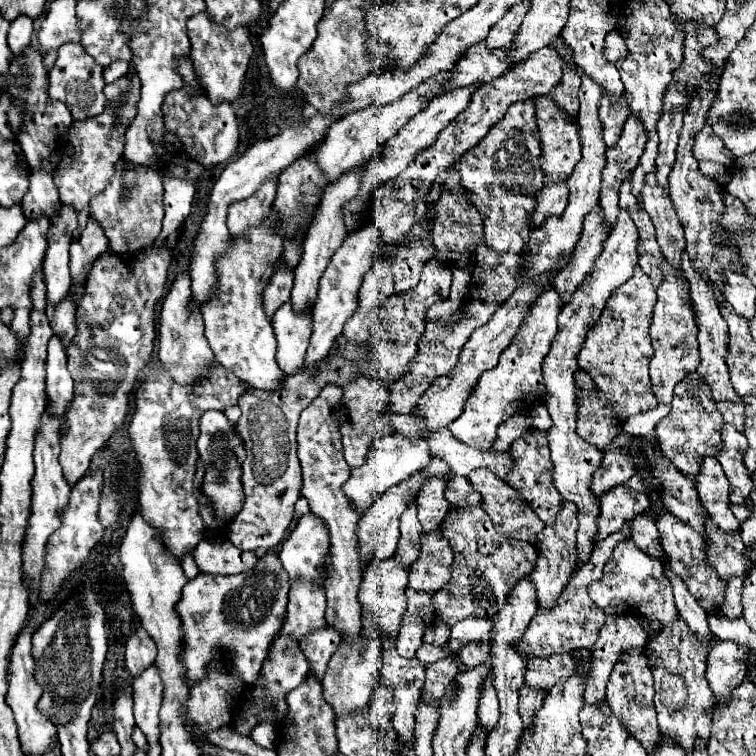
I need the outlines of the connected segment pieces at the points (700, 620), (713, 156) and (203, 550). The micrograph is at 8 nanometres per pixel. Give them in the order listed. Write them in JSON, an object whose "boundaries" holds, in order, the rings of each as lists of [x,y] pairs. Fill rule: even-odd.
{"boundaries":[[[[662,555],[662,561],[666,565],[666,577],[672,585],[672,593],[674,593],[674,603],[676,603],[676,609],[680,613],[680,619],[690,623],[690,627],[694,627],[694,631],[698,631],[698,635],[702,635],[702,639],[710,639],[710,643],[714,643],[714,635],[708,627],[708,615],[706,611],[698,605],[698,601],[690,595],[688,587],[684,585],[684,581],[670,571],[670,563],[668,563],[668,557]]],[[[704,125],[696,133],[692,153],[694,153],[694,157],[698,161],[708,159],[708,161],[716,161],[716,163],[722,163],[722,165],[730,165],[734,161],[734,155],[726,149],[722,139],[718,139],[718,135],[712,131],[710,125]]],[[[202,539],[192,555],[200,573],[212,575],[236,575],[250,571],[258,559],[254,553],[238,551],[238,547],[234,547],[228,539]]]]}

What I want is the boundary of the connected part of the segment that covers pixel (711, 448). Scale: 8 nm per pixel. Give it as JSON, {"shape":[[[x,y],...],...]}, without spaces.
{"shape":[[[694,371],[690,373],[676,389],[672,399],[672,413],[664,417],[658,427],[658,445],[660,451],[688,477],[694,479],[698,471],[698,463],[704,455],[716,455],[718,447],[722,447],[722,439],[718,437],[718,427],[724,423],[720,411],[716,409],[716,403],[712,401],[710,389],[706,387],[706,381]]]}

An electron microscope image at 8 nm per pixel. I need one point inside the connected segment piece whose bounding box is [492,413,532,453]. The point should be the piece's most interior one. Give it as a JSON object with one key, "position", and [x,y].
{"position":[512,428]}

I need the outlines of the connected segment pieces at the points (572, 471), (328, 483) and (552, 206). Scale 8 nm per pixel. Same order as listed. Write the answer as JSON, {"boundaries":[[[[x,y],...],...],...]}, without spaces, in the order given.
{"boundaries":[[[[620,211],[618,221],[604,243],[602,255],[596,259],[594,271],[590,273],[590,277],[586,277],[586,283],[582,283],[582,287],[574,293],[574,299],[570,299],[570,303],[562,307],[558,315],[558,333],[552,341],[550,355],[546,355],[546,363],[542,367],[546,391],[550,391],[550,399],[546,399],[546,407],[552,417],[552,427],[546,433],[546,441],[554,463],[552,483],[562,495],[562,499],[570,499],[572,503],[582,503],[586,499],[590,491],[588,487],[590,487],[592,473],[600,467],[602,461],[602,451],[576,435],[576,387],[574,387],[574,371],[578,369],[576,355],[582,339],[586,339],[586,333],[594,327],[598,315],[602,315],[602,309],[608,297],[612,295],[614,287],[630,279],[634,265],[638,263],[636,245],[638,245],[638,231],[634,231],[634,223],[630,223],[630,215],[626,215],[626,211]]],[[[327,384],[320,395],[310,403],[310,407],[300,415],[298,423],[298,459],[302,465],[302,495],[308,499],[310,511],[324,519],[326,527],[330,529],[330,577],[326,581],[326,621],[340,631],[342,637],[354,639],[362,629],[362,605],[358,603],[358,587],[362,583],[362,567],[358,561],[356,551],[356,523],[360,513],[350,503],[342,485],[350,479],[350,467],[342,455],[342,441],[340,441],[340,423],[338,423],[338,403],[342,399],[342,387]]],[[[556,183],[556,185],[544,185],[544,189],[536,197],[538,205],[532,213],[530,219],[530,229],[540,227],[550,215],[562,215],[566,209],[566,183]]]]}

